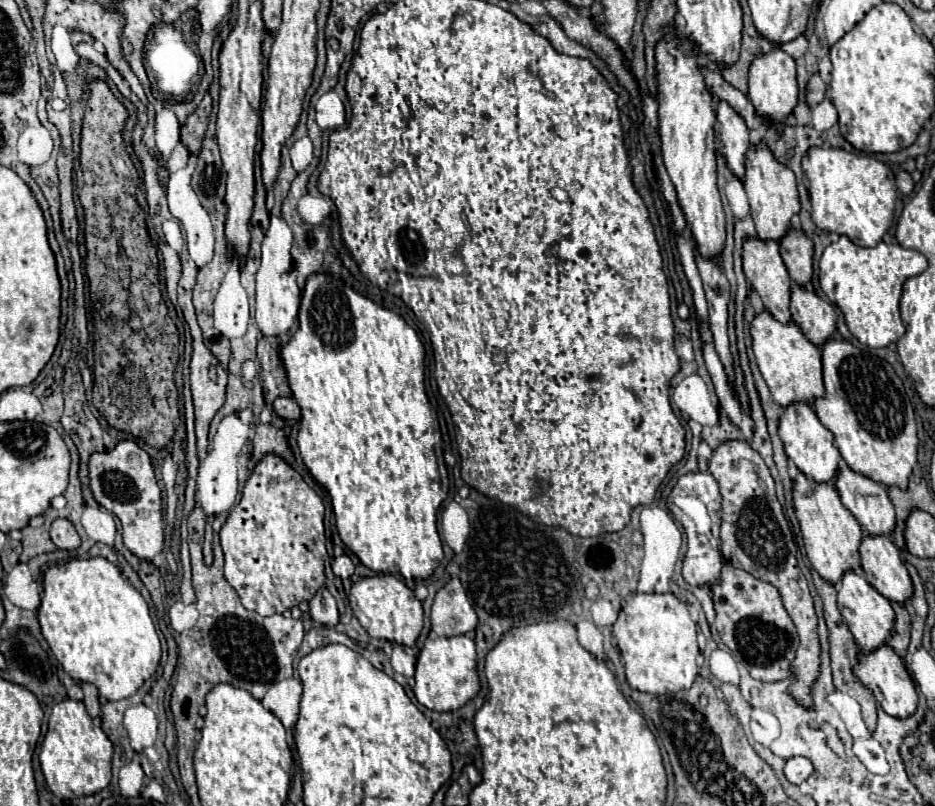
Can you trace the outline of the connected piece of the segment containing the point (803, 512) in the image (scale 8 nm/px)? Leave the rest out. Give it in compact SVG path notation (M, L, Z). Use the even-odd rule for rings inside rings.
M799 473L793 487L793 503L801 525L807 557L813 569L831 585L841 581L847 571L859 571L859 545L863 539L863 531L857 519L853 519L853 515L849 515L849 511L843 507L837 489L831 483L813 483L813 479L805 479L805 475Z

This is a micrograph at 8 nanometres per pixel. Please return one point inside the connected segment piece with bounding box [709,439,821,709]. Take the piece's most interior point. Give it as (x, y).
(755, 537)

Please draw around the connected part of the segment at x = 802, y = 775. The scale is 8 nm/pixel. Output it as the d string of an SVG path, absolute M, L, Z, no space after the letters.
M793 757L787 761L785 765L785 777L793 783L793 785L801 785L809 775L813 773L813 765L809 759L805 757Z

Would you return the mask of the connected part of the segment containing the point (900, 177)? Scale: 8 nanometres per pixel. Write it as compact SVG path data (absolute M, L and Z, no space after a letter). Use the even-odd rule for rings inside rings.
M899 171L895 179L897 179L897 189L899 189L903 195L909 195L909 193L913 191L913 185L915 185L915 183L913 183L913 179L911 179L911 175L909 175L907 171Z

